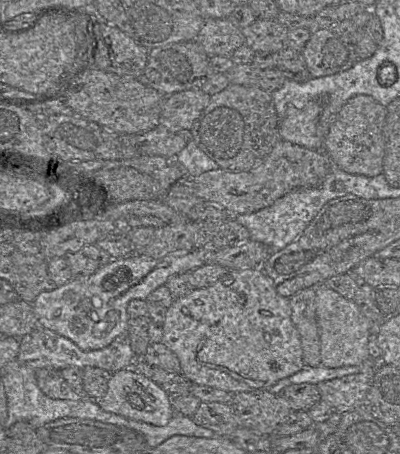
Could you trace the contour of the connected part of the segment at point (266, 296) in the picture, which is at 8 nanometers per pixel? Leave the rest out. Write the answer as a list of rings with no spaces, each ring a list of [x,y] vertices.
[[[261,267],[228,270],[214,284],[191,289],[166,309],[162,341],[178,358],[181,374],[192,384],[231,394],[262,392],[305,366],[300,335],[291,319],[289,298],[279,295]]]

